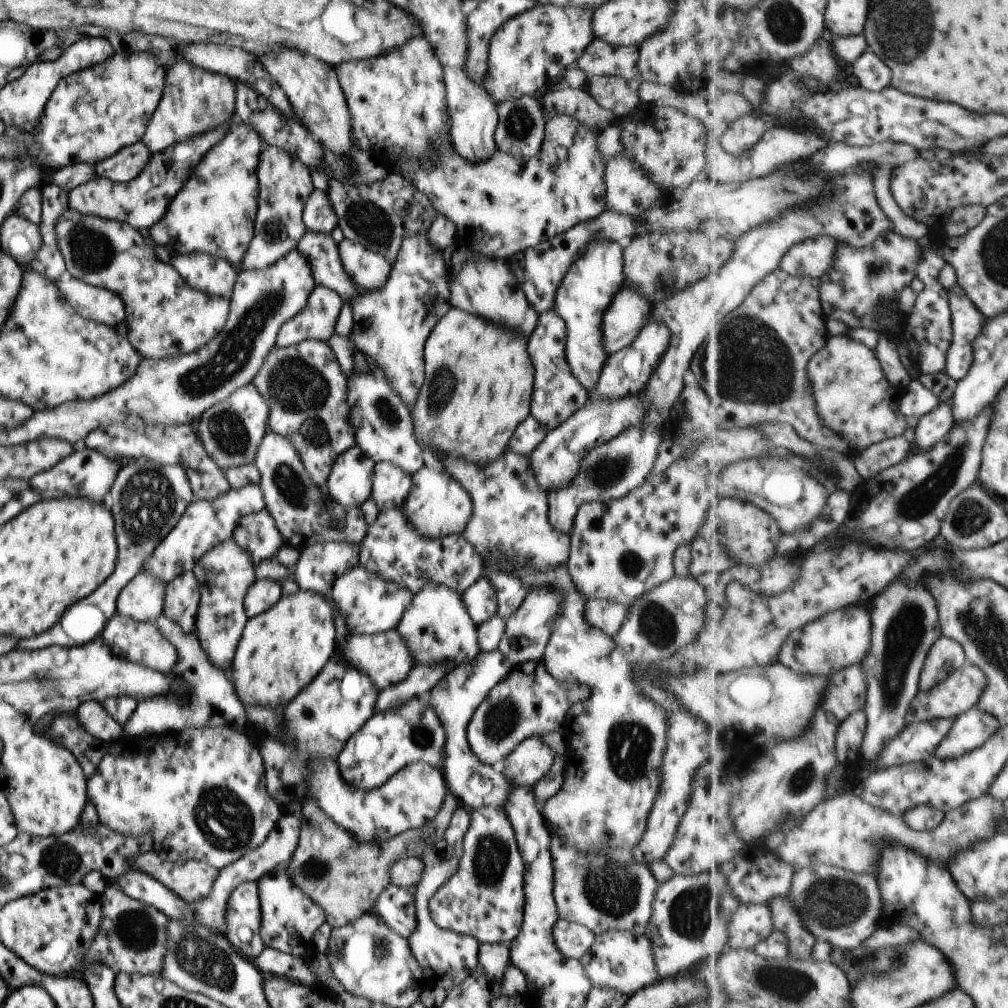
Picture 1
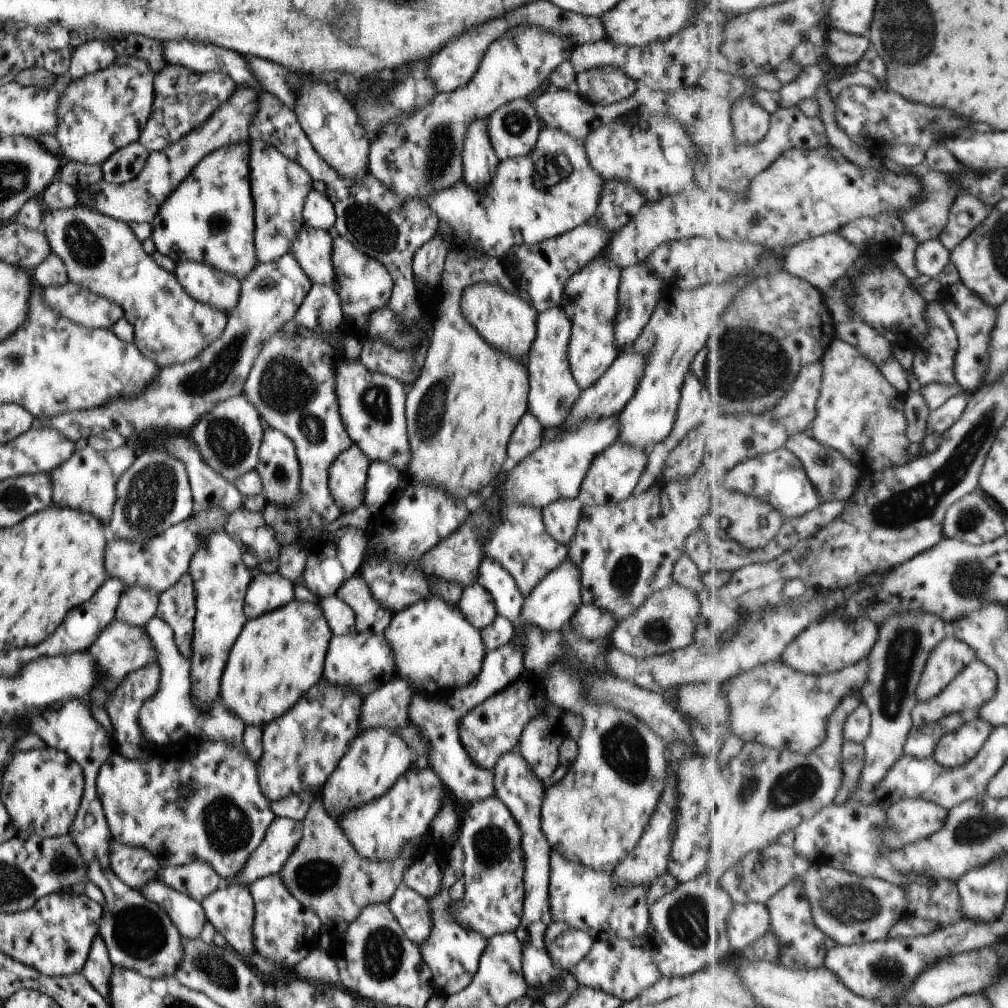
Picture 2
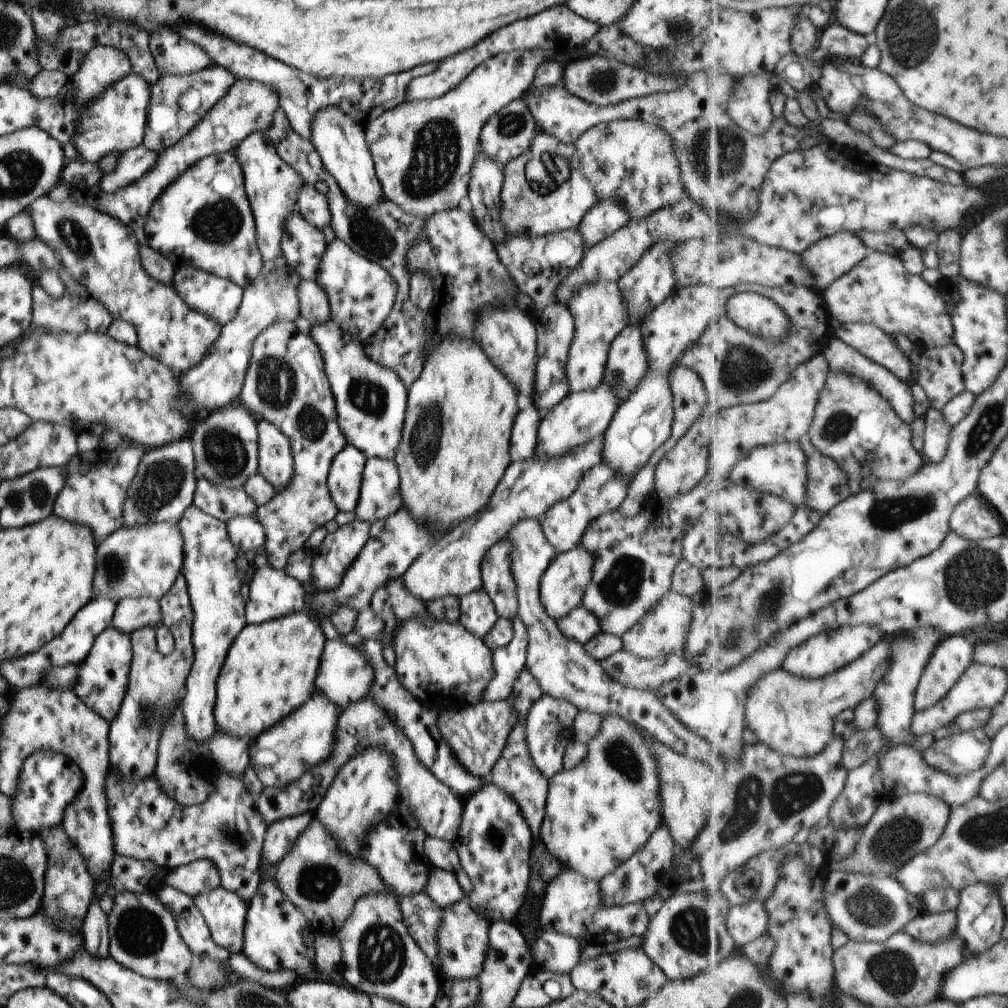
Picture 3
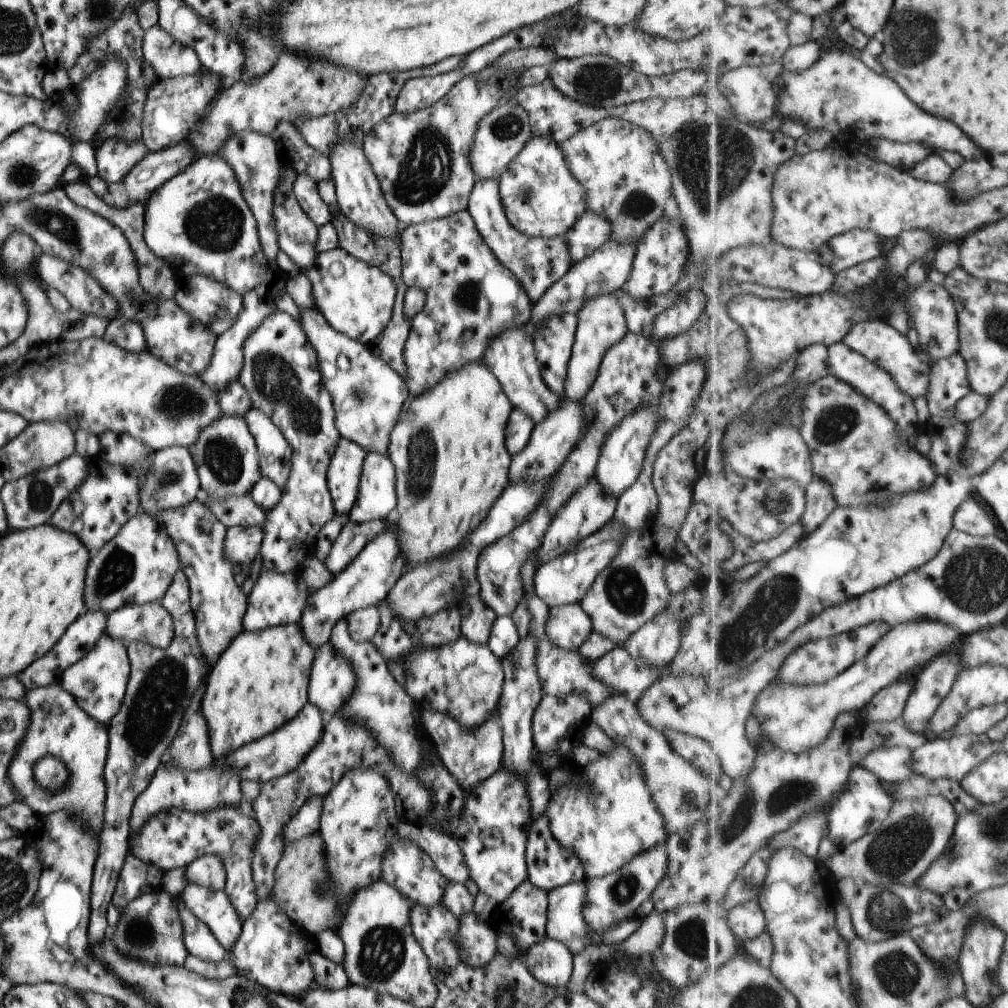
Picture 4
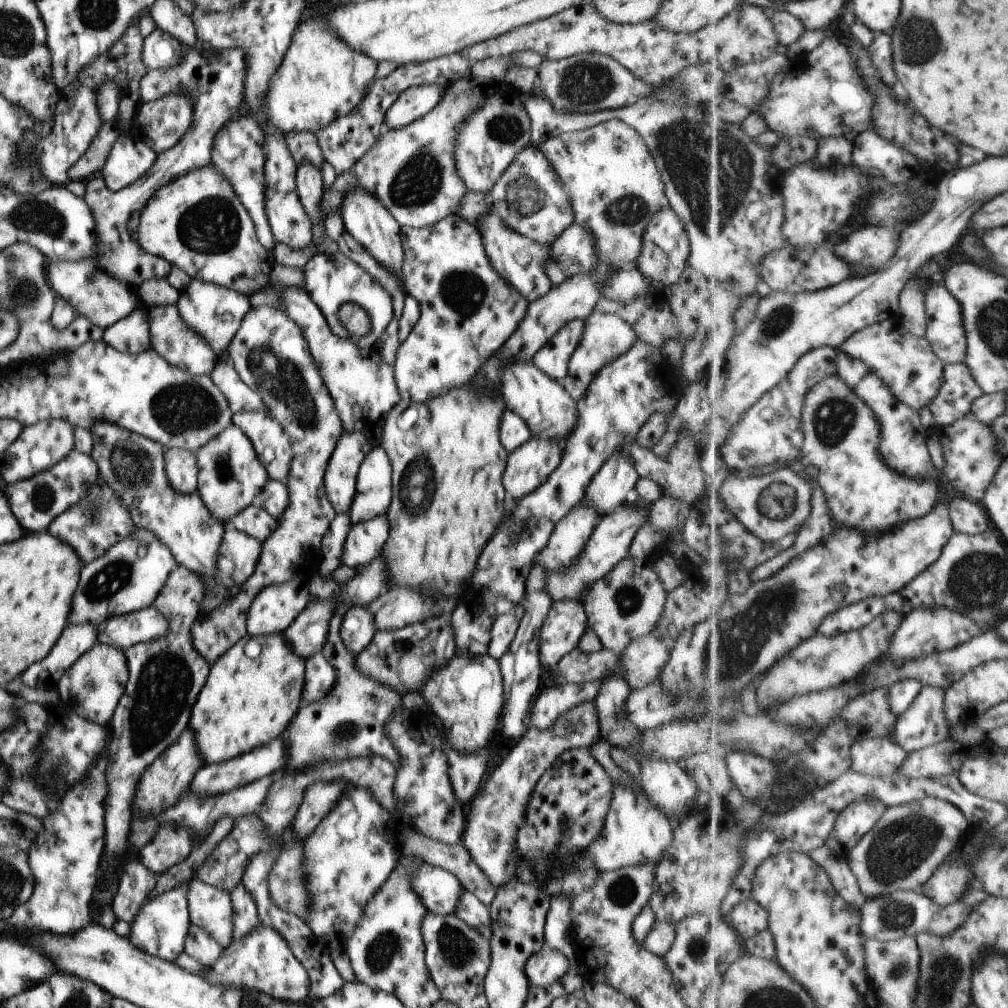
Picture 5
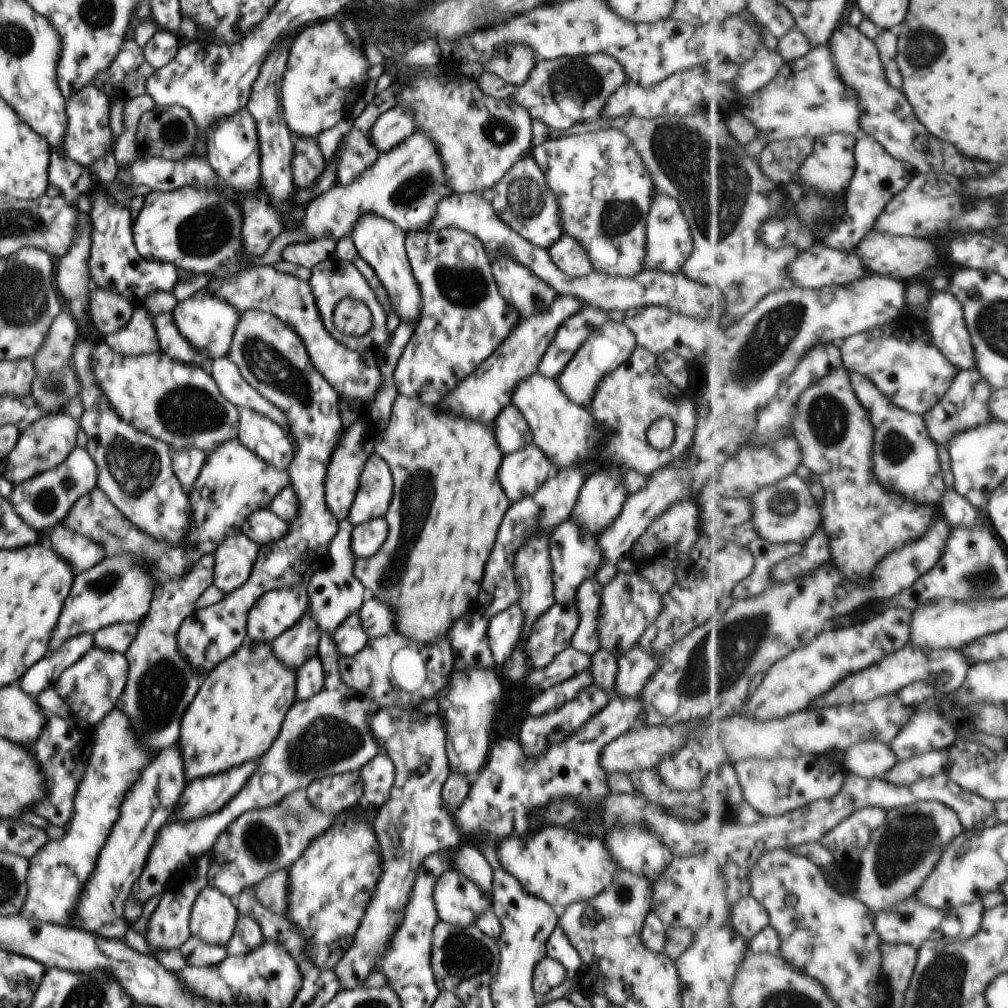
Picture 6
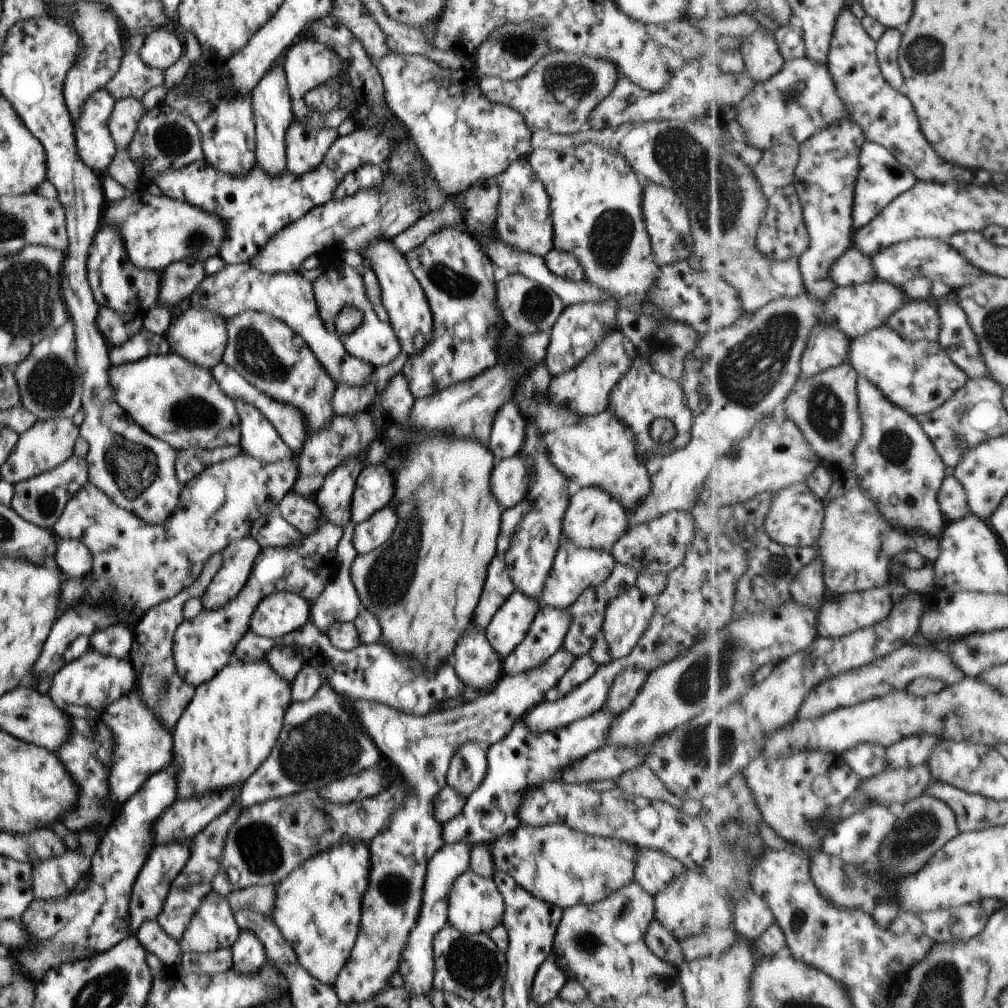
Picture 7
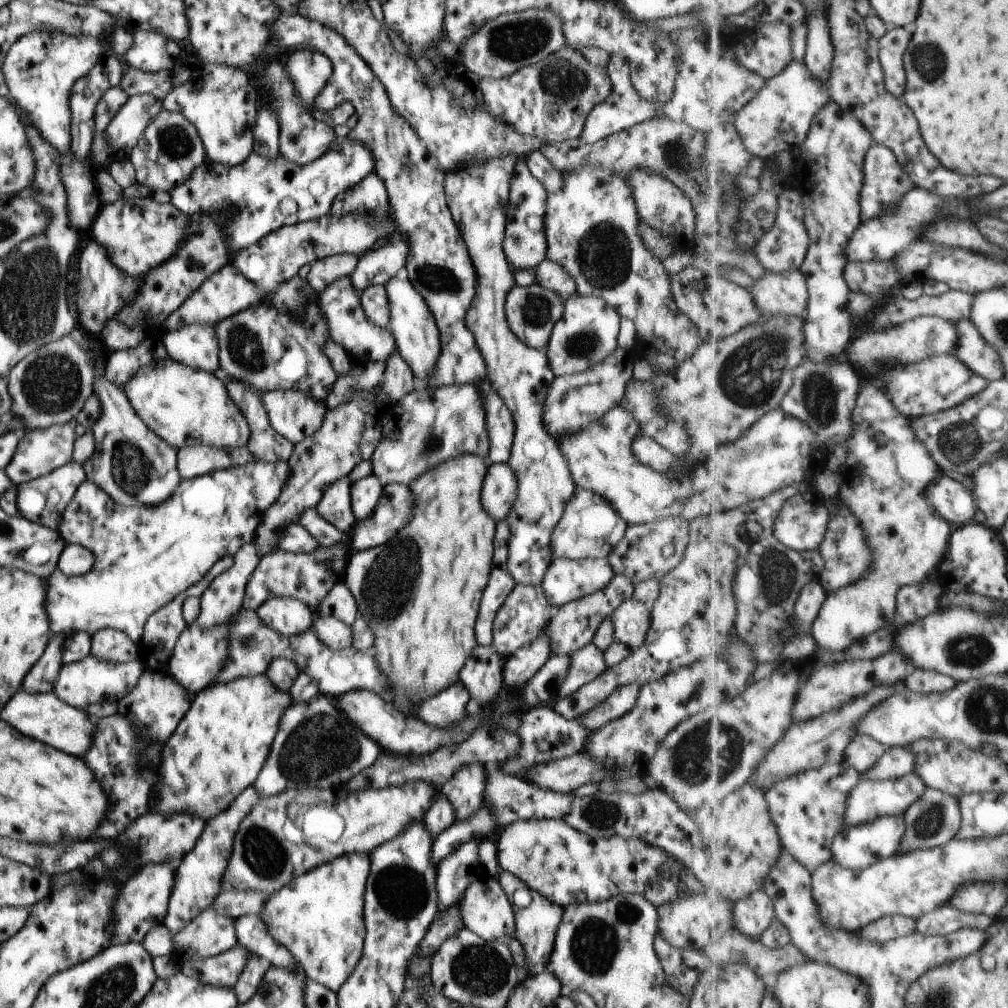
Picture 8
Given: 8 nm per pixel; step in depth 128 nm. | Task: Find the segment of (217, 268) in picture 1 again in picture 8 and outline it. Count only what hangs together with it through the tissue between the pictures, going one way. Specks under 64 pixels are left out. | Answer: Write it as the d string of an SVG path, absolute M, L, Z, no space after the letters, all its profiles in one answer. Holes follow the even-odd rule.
M192 324L164 331L160 340L167 356L184 366L215 373L219 367L218 338L213 326Z

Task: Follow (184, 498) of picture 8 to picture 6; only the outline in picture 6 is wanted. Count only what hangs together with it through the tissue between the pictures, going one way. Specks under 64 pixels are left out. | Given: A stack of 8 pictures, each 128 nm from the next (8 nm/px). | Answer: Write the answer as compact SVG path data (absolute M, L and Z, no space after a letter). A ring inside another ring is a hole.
M238 437L217 446L206 456L206 464L190 490L190 514L192 523L186 534L186 542L178 546L157 542L153 537L134 526L98 487L80 497L61 522L76 534L100 544L104 558L130 554L136 556L142 566L150 571L154 589L170 580L178 580L192 570L199 558L214 553L228 538L242 533L242 524L256 510L269 509L274 496L290 484L290 472L278 470L248 450Z

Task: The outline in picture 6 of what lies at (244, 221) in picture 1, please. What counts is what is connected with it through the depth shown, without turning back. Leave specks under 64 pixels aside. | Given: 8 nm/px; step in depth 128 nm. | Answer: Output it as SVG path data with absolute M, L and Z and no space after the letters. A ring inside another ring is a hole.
M183 186L170 192L151 191L133 222L138 254L154 263L170 263L194 275L208 274L211 280L226 280L248 266L242 246L242 212L215 190Z

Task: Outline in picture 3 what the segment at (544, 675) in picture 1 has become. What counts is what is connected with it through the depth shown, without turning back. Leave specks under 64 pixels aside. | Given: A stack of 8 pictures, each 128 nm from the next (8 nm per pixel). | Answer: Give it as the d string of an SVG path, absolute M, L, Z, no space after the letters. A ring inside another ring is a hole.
M510 699L480 701L466 710L444 710L438 712L436 726L442 738L454 751L458 762L476 778L489 779L494 763L502 756L510 732L518 724L518 712L512 708Z

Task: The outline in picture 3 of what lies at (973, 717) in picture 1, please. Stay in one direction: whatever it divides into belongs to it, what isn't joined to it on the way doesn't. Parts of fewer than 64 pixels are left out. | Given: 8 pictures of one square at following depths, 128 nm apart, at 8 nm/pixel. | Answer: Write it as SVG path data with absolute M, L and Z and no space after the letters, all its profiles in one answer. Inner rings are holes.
M978 729L938 739L922 756L936 770L960 778L980 770L989 760L992 749L993 738L986 729Z

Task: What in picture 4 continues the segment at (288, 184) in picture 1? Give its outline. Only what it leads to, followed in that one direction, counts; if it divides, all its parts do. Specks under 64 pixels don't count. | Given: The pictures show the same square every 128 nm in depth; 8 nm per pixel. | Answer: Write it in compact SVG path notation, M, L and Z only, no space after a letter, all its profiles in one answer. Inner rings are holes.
M246 130L230 138L218 152L234 170L242 195L257 223L260 247L268 260L276 260L279 252L277 231L273 218L275 195L282 181L283 164L280 162L277 145L269 135Z

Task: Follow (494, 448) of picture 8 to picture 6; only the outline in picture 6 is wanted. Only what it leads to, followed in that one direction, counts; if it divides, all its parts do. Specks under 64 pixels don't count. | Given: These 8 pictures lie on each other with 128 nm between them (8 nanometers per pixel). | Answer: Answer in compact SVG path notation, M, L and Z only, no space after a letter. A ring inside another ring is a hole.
M514 404L502 409L502 412L495 418L492 427L494 438L496 438L502 454L512 454L533 442L528 423L521 410L518 410L518 406L514 406Z

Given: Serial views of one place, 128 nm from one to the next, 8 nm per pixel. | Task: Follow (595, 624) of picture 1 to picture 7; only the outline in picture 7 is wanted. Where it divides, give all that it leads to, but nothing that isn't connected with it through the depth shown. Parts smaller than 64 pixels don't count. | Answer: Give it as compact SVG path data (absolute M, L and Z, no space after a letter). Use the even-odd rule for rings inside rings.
M542 604L526 638L503 659L506 675L532 670L548 660L559 648L570 628L568 609L560 610Z

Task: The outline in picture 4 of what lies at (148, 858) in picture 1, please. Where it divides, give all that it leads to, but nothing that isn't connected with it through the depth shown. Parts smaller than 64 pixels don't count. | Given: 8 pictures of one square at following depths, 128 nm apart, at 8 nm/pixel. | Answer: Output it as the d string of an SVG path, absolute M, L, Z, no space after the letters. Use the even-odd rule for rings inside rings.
M205 855L185 867L185 882L210 888L211 891L223 890L225 871L219 857Z

